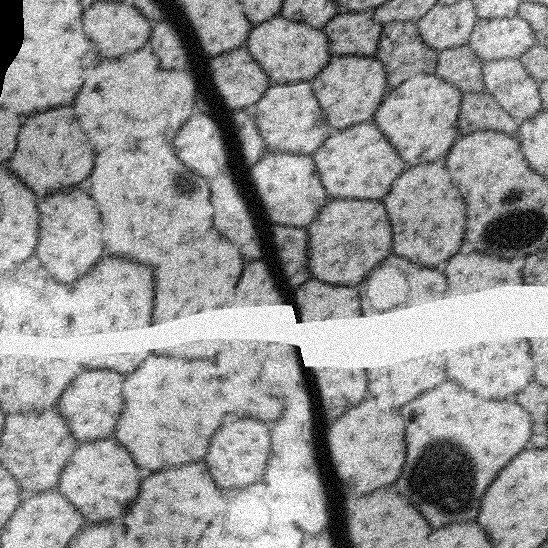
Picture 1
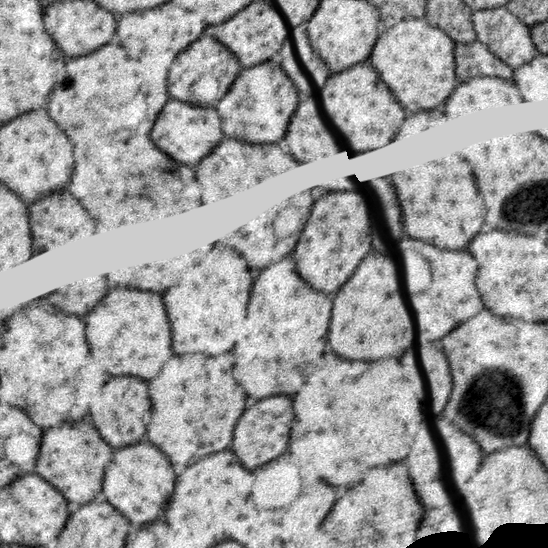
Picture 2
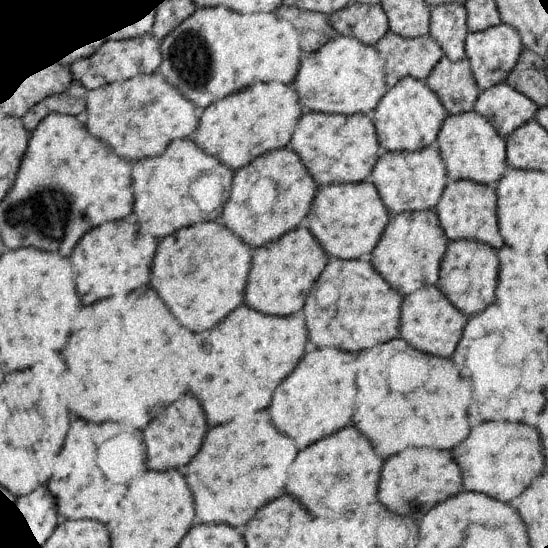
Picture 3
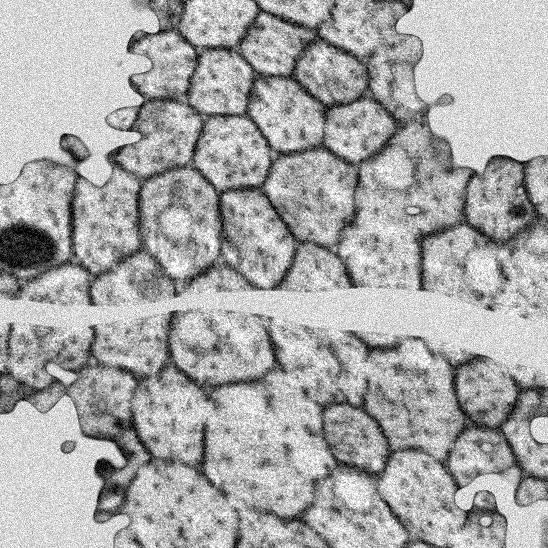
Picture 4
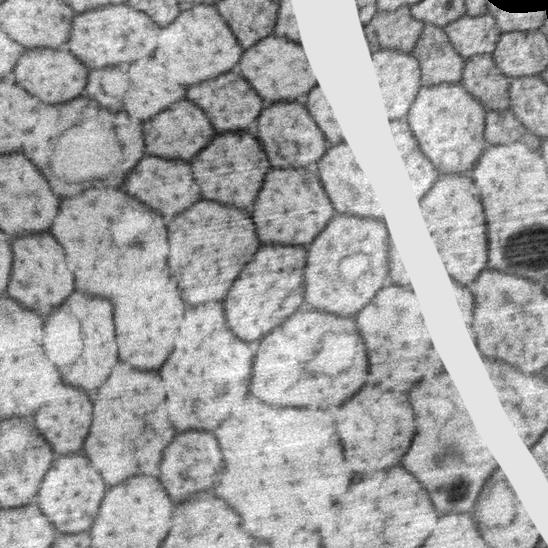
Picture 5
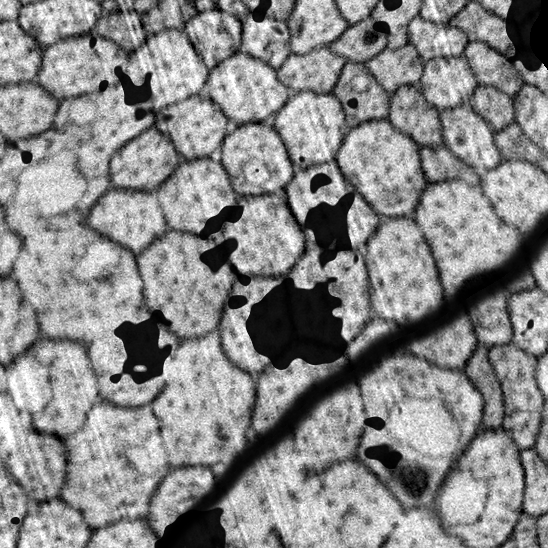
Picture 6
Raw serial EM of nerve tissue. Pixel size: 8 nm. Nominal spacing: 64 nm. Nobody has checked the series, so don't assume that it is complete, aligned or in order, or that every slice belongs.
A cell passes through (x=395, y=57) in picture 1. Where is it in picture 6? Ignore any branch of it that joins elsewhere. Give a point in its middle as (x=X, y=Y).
(x=375, y=103)

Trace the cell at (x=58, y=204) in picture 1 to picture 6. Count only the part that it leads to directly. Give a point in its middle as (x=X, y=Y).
(x=5, y=325)

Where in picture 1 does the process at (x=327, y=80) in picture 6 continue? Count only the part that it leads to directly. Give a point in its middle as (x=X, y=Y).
(x=351, y=33)

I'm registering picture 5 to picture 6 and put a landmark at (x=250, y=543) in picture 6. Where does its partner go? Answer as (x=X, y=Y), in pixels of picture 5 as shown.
(x=287, y=544)

